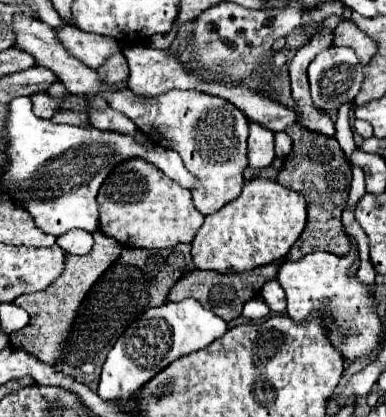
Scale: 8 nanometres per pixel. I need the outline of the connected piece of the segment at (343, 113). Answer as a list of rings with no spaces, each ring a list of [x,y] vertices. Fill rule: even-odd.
[[[343,104],[339,108],[339,118],[335,122],[335,138],[339,142],[339,146],[343,148],[345,156],[347,156],[347,162],[351,162],[351,152],[355,152],[355,142],[353,142],[353,130],[351,130],[351,124],[349,124],[349,108],[351,104]]]

